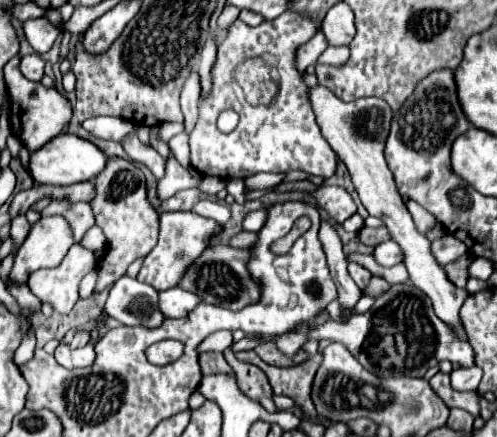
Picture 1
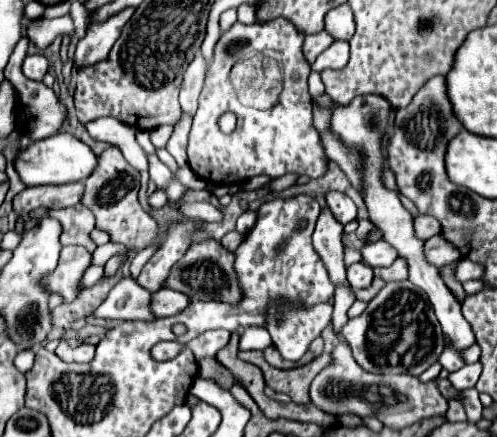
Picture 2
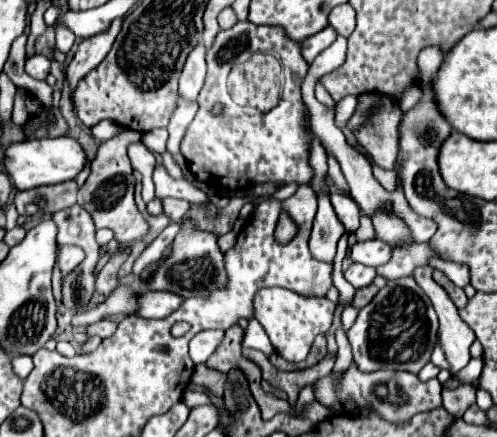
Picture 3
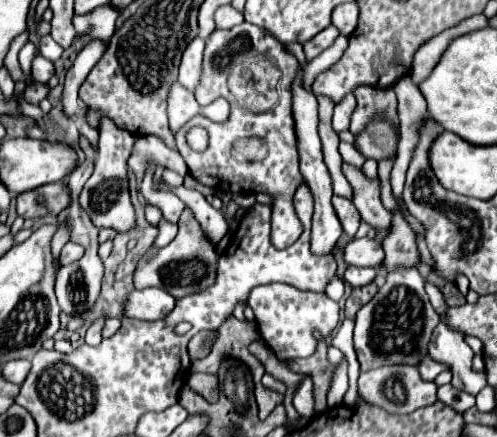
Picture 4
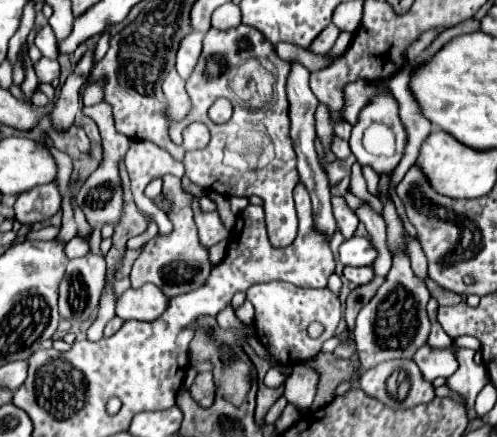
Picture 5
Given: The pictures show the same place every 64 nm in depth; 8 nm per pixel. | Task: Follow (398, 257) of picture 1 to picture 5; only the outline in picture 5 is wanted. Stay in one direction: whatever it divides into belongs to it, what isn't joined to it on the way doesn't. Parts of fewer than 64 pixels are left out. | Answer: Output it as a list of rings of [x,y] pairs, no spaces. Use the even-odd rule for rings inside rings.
[[[352,236],[344,240],[338,248],[338,260],[344,266],[372,266],[374,258],[376,258],[376,250],[368,238]]]

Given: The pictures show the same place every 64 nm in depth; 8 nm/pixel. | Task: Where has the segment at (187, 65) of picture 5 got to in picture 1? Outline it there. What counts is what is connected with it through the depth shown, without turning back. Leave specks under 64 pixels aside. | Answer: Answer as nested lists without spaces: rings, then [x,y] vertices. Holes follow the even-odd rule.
[[[196,68],[190,72],[188,82],[184,82],[182,94],[180,94],[180,104],[182,104],[182,114],[184,114],[184,128],[186,132],[190,132],[196,124],[198,118],[198,102],[200,102],[200,76],[196,72]]]

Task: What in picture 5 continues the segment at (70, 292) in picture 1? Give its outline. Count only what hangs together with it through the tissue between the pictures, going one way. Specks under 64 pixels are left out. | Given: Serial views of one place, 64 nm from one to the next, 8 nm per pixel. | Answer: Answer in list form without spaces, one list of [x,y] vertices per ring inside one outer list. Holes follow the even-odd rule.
[[[72,238],[68,244],[66,244],[66,254],[68,258],[80,258],[80,256],[86,256],[90,252],[90,246],[88,242],[84,242],[82,238]]]

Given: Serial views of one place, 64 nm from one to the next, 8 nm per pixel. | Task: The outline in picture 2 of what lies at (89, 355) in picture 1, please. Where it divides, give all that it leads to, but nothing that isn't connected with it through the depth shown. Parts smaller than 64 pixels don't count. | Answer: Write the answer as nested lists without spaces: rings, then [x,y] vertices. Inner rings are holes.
[[[80,344],[78,348],[74,348],[74,360],[76,362],[88,362],[94,356],[94,344]]]

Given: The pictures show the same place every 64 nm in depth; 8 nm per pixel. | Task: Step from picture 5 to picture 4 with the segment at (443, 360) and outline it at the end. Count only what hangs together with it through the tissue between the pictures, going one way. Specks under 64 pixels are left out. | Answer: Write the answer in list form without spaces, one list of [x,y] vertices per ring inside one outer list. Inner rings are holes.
[[[422,356],[420,358],[420,364],[418,364],[418,370],[420,370],[420,374],[422,374],[422,378],[424,380],[434,380],[440,372],[444,372],[448,366],[444,364],[444,362],[436,362],[436,360],[432,360],[432,356]]]

